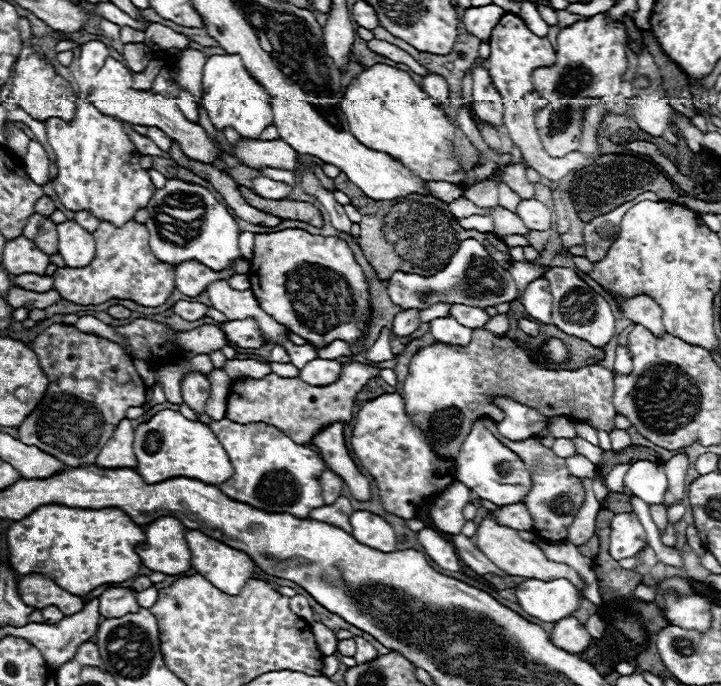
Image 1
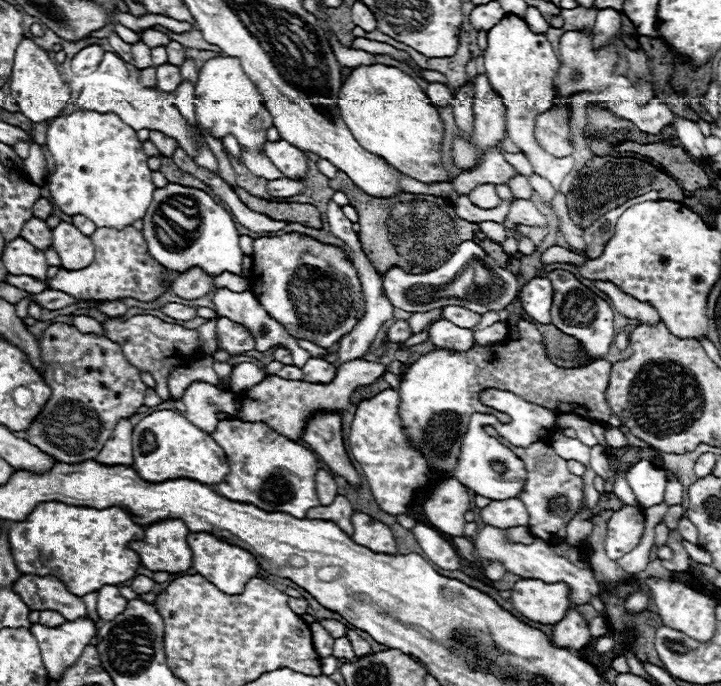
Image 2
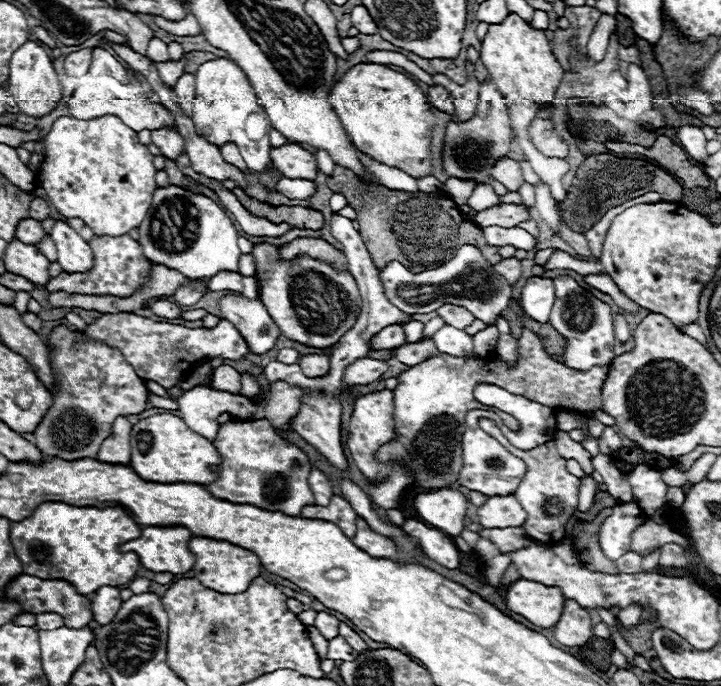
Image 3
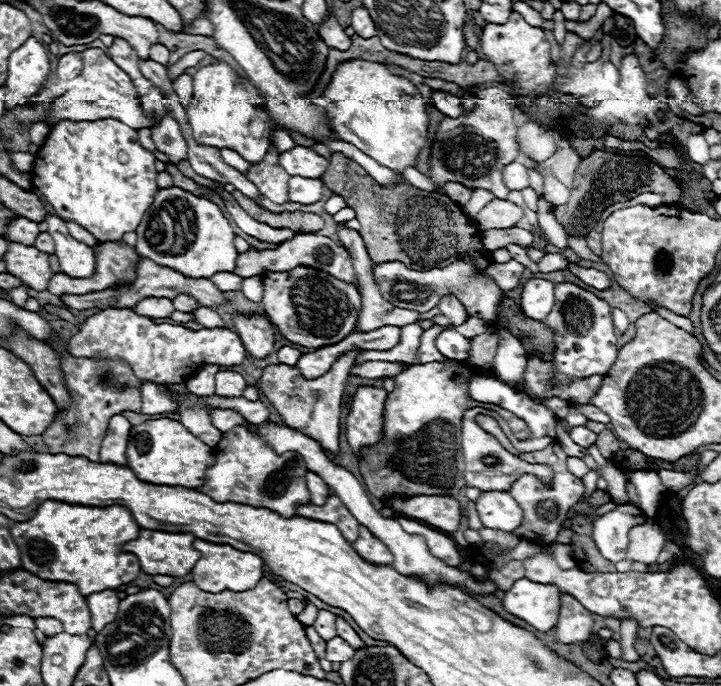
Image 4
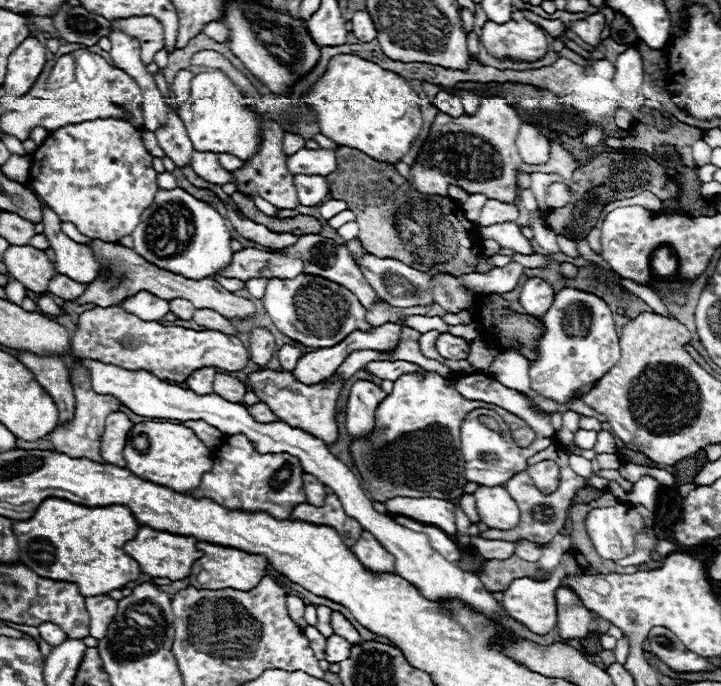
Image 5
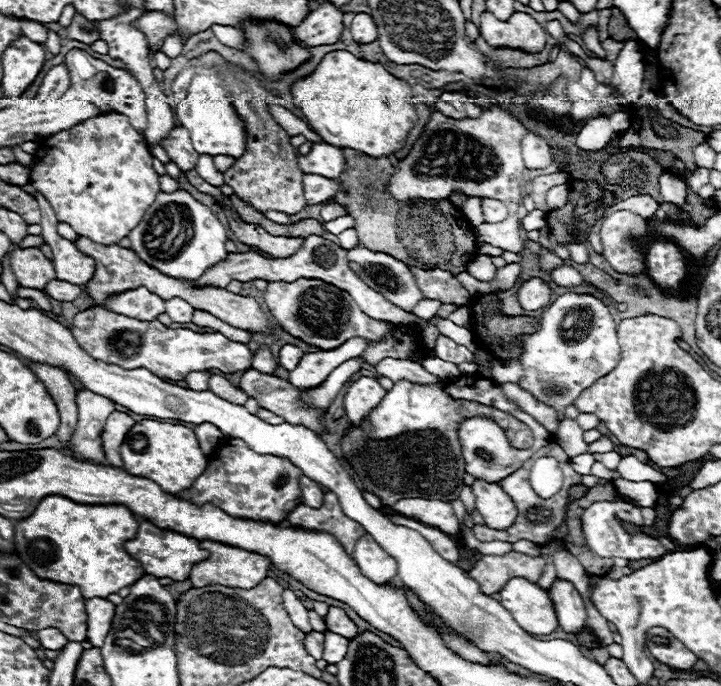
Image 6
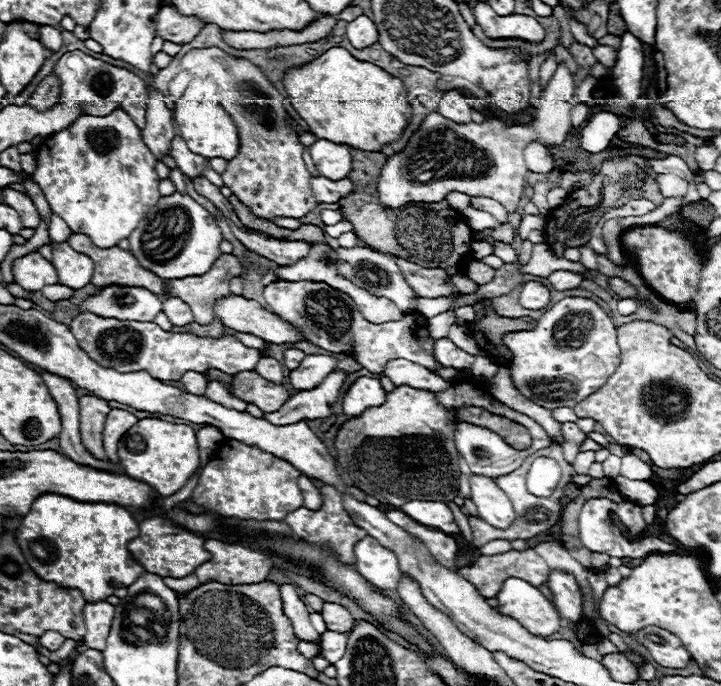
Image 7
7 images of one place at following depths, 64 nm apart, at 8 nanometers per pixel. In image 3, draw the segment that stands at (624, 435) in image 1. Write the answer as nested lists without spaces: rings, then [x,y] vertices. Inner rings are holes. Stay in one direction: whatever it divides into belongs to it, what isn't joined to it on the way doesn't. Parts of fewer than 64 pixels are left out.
[[[606,426],[602,436],[598,438],[598,446],[600,446],[600,452],[604,456],[610,456],[612,452],[616,452],[622,446],[622,440],[620,440],[620,436],[610,426]]]

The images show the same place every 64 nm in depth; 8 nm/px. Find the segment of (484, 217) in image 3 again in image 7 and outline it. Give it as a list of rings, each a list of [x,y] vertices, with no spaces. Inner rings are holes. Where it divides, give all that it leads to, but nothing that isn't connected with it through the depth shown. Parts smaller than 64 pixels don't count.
[[[472,196],[470,206],[476,208],[476,210],[482,210],[482,212],[488,212],[488,214],[496,216],[500,222],[504,222],[506,214],[508,214],[500,202],[496,202],[492,198],[486,198],[486,196]]]

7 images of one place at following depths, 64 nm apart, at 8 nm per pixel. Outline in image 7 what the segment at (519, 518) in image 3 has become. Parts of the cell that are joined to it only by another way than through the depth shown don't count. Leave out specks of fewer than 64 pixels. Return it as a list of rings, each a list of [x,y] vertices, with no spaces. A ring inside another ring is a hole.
[[[470,474],[470,480],[472,480],[470,496],[478,508],[480,518],[496,528],[508,528],[516,518],[508,496],[488,476]]]

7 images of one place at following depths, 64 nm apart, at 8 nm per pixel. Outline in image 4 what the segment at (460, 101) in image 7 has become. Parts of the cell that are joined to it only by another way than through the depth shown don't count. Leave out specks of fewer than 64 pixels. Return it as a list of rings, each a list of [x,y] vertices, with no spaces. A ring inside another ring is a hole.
[[[432,92],[430,104],[450,118],[458,118],[462,114],[462,106],[454,100],[454,96],[450,96],[446,92]]]

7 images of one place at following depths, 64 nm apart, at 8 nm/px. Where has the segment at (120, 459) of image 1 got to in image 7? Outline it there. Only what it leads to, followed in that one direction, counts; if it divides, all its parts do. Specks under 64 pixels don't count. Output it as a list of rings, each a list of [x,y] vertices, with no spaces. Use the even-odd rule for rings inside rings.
[[[112,408],[106,416],[106,422],[104,422],[104,432],[102,432],[102,438],[104,438],[104,450],[108,454],[108,460],[112,462],[120,462],[118,456],[116,456],[116,444],[120,440],[120,436],[124,432],[128,432],[128,428],[132,428],[132,424],[136,424],[138,418],[134,414],[130,414],[128,410],[120,410],[120,408]]]

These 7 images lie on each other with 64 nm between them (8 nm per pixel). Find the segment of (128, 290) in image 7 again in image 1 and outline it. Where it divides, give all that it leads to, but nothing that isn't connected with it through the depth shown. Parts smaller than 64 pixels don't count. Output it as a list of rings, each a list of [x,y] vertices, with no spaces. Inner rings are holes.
[[[176,302],[170,310],[172,310],[176,316],[180,316],[182,320],[192,322],[192,320],[202,318],[202,316],[206,314],[208,306],[204,306],[204,304],[200,304],[200,302]]]

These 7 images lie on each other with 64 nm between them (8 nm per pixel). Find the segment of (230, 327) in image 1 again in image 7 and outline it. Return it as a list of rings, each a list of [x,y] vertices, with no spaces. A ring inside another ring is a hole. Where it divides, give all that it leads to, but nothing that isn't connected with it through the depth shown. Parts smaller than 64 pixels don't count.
[[[78,314],[72,324],[68,326],[70,332],[74,334],[78,346],[88,354],[90,360],[98,362],[104,368],[114,368],[118,372],[148,372],[152,378],[160,382],[168,380],[180,380],[186,372],[206,372],[210,368],[222,370],[226,374],[236,374],[236,372],[246,372],[246,370],[256,370],[256,364],[260,360],[260,352],[254,348],[244,346],[236,336],[220,336],[216,340],[212,338],[198,338],[192,334],[176,334],[176,332],[164,332],[158,324],[154,322],[132,322],[132,320],[116,320],[116,318],[100,318],[92,314]]]

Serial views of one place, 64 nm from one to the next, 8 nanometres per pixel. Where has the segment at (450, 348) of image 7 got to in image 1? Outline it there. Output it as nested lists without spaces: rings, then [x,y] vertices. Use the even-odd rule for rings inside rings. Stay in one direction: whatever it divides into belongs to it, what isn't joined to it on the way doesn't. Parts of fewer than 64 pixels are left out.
[[[436,318],[428,326],[430,326],[430,334],[440,344],[468,346],[470,340],[472,340],[472,330],[470,328],[464,328],[462,324],[458,324],[452,318]]]

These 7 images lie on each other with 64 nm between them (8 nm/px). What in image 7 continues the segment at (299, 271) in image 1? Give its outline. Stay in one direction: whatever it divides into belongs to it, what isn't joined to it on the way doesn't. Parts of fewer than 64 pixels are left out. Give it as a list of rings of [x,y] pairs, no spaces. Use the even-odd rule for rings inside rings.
[[[308,280],[272,282],[264,288],[264,298],[270,304],[272,312],[302,328],[304,334],[314,340],[314,346],[320,346],[332,354],[352,354],[352,358],[362,364],[368,372],[382,374],[390,360],[399,358],[424,364],[424,368],[432,370],[440,366],[434,358],[434,340],[430,338],[428,322],[418,312],[408,312],[402,316],[402,320],[372,324],[360,314],[358,306],[348,294],[334,290],[324,282]]]

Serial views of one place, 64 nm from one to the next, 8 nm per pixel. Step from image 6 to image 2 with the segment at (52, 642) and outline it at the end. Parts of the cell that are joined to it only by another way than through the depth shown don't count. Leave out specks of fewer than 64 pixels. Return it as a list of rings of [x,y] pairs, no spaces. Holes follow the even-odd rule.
[[[52,610],[40,612],[40,620],[38,620],[38,624],[48,626],[48,628],[56,628],[56,626],[60,626],[60,624],[64,624],[64,622],[66,622],[66,620],[64,620],[58,612],[52,612]]]

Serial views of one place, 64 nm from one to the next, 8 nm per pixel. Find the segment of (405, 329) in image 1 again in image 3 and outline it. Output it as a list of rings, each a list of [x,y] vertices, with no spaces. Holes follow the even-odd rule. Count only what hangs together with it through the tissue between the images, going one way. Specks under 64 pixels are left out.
[[[390,324],[384,330],[380,330],[372,340],[370,340],[370,348],[374,350],[390,350],[390,348],[398,348],[406,342],[404,338],[404,328],[400,324]]]

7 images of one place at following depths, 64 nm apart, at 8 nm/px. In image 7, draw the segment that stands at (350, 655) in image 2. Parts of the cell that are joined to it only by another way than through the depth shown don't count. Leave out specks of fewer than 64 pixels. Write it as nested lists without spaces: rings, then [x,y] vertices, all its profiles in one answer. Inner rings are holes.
[[[326,630],[322,634],[322,654],[326,656],[326,660],[330,664],[334,664],[336,660],[340,660],[340,656],[344,656],[344,652],[346,652],[346,640],[348,640],[348,636],[340,634],[340,632]]]

